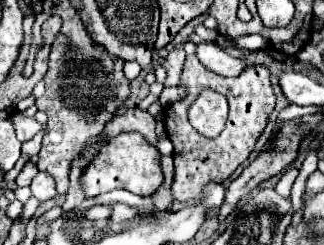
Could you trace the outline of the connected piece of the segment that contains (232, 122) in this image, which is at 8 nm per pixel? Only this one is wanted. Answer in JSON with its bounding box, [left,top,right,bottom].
[164,55,276,203]

